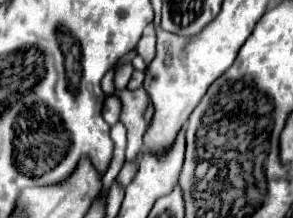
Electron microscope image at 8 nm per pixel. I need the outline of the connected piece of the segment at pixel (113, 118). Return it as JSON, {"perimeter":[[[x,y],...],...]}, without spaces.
{"perimeter":[[[108,96],[104,100],[104,108],[102,108],[102,116],[104,120],[114,126],[118,122],[118,116],[120,116],[120,100],[116,96]]]}

